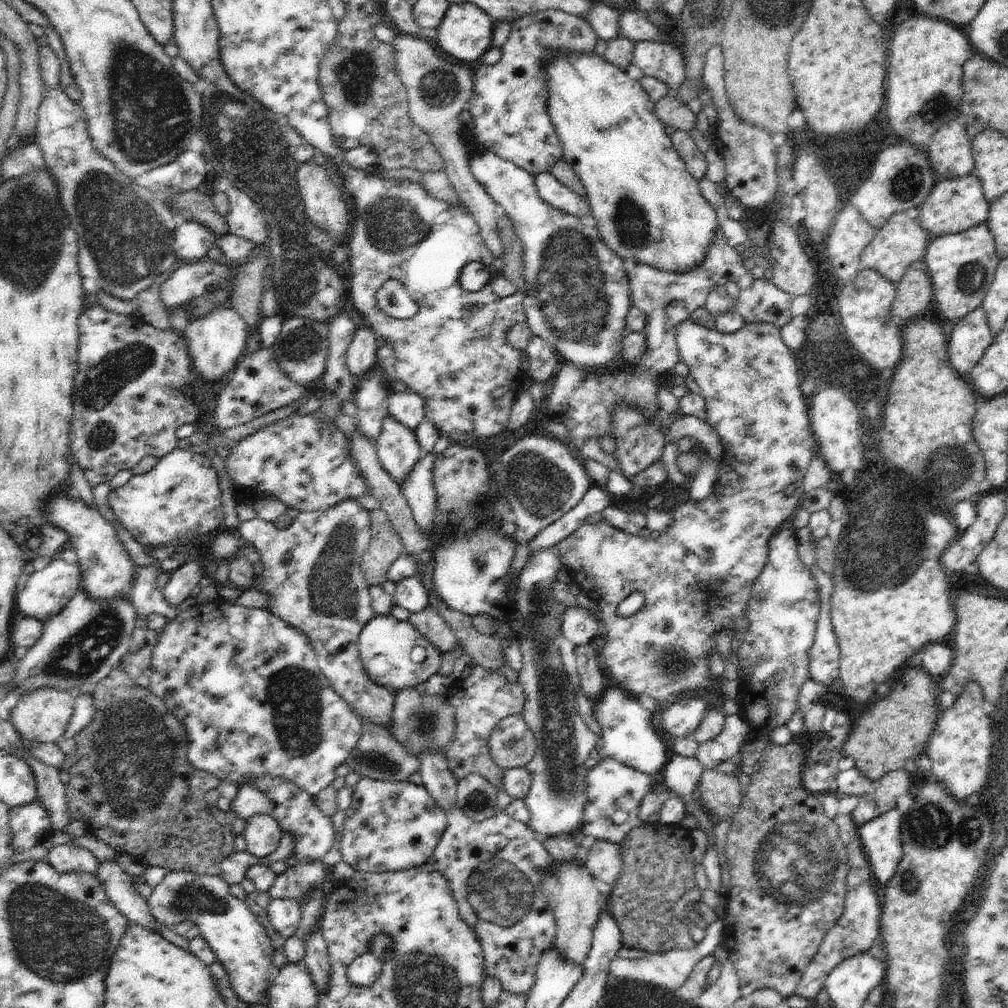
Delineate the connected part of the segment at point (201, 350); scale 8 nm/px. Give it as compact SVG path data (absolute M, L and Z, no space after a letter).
M227 304L215 308L203 318L189 318L189 324L185 326L185 336L197 374L207 382L223 382L229 378L239 362L239 356L243 356L245 352L245 338L249 336L249 328L247 322L243 322L243 318L237 314L237 310Z

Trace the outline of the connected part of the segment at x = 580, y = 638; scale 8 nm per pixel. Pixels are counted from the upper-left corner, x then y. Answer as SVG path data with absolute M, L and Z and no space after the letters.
M575 606L575 608L565 610L563 622L561 626L557 626L557 630L561 632L563 638L571 640L575 646L585 646L593 638L597 638L597 628L599 628L597 624L599 622L589 610Z

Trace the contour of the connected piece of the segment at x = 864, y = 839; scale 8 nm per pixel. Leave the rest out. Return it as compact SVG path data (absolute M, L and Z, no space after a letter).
M893 808L857 828L857 836L861 840L861 846L865 848L871 874L879 884L885 884L893 878L903 858L901 822L903 814Z

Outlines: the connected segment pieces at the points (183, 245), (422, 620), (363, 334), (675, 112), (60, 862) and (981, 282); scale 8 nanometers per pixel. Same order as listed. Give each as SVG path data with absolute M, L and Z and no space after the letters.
M185 222L179 226L179 230L175 230L173 252L175 256L179 256L181 264L203 260L213 246L215 234L197 222Z
M427 606L419 614L411 614L409 622L441 654L451 652L459 644L459 640L455 638L455 632L451 630L451 626L431 606Z
M365 324L357 326L353 340L349 342L347 352L345 352L345 366L353 374L353 378L359 378L373 368L375 354L377 354L375 332L367 328Z
M669 92L655 104L655 118L659 118L665 126L673 126L675 132L689 132L695 126L695 116L685 108L687 104L679 104L679 100Z
M59 846L47 854L47 862L61 874L71 874L71 872L87 872L97 876L99 874L99 862L97 858L89 852L89 848L79 848L79 846Z
M987 224L973 226L965 232L957 234L943 234L935 240L929 240L925 248L925 256L921 260L925 272L933 284L933 302L941 312L943 320L959 320L981 306L985 292L989 290L995 268L999 266L1001 258L995 252L995 240Z

